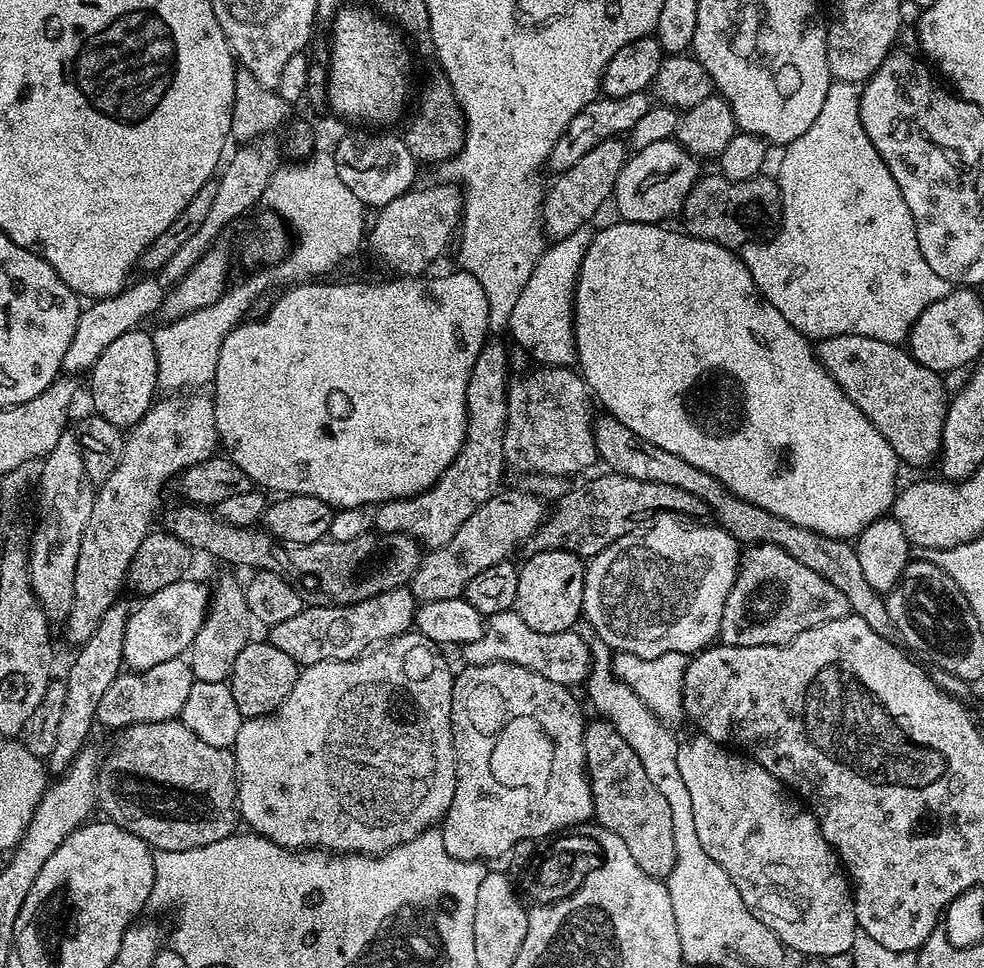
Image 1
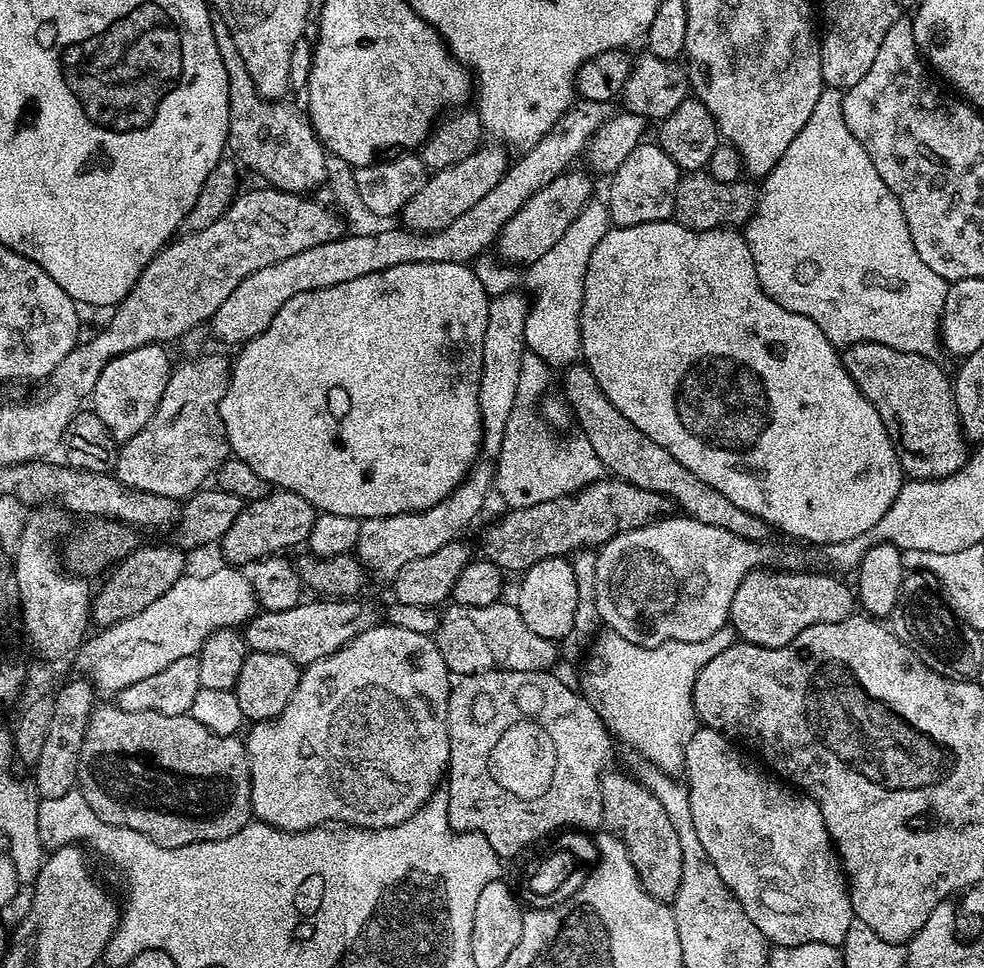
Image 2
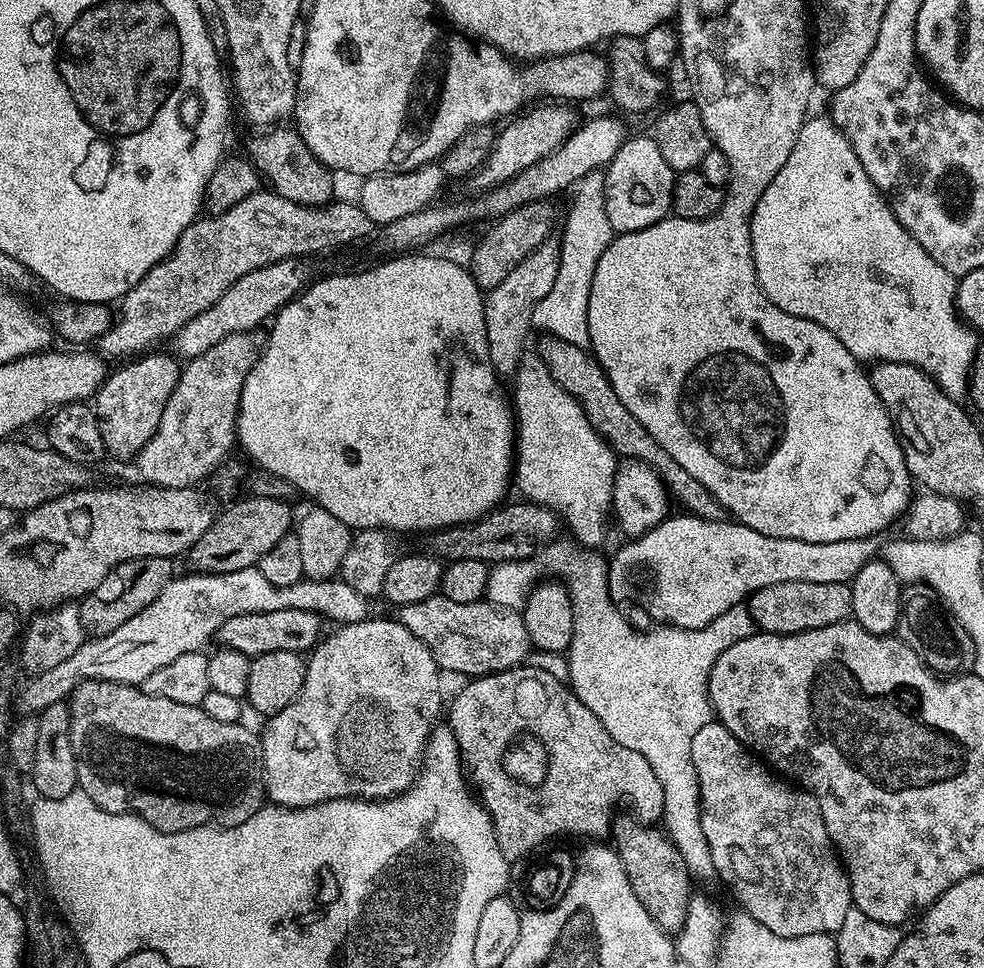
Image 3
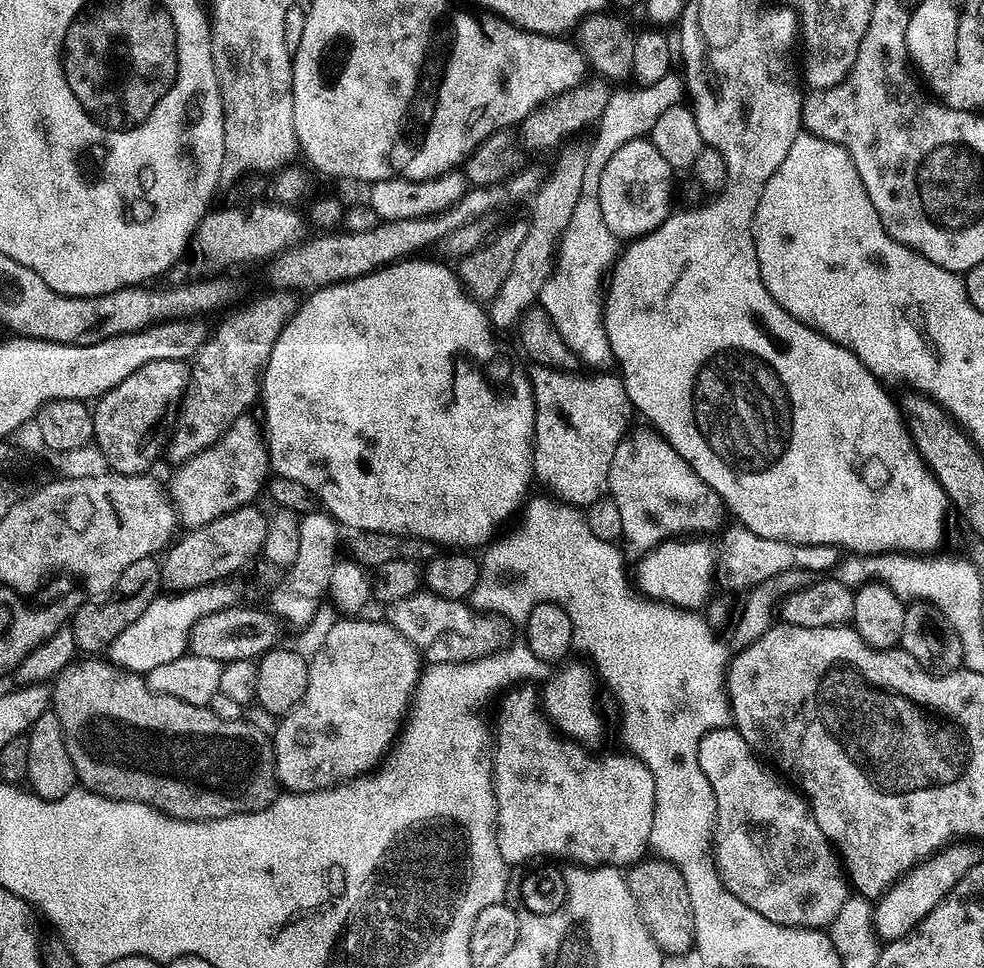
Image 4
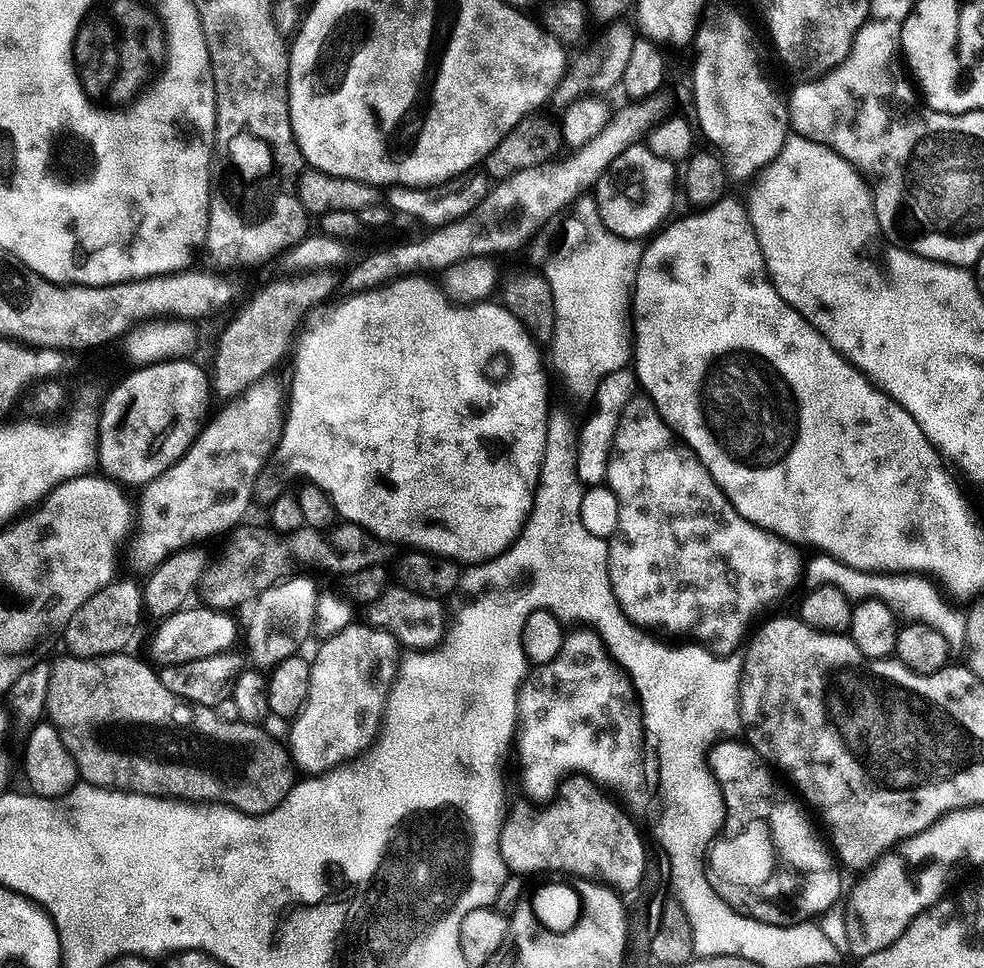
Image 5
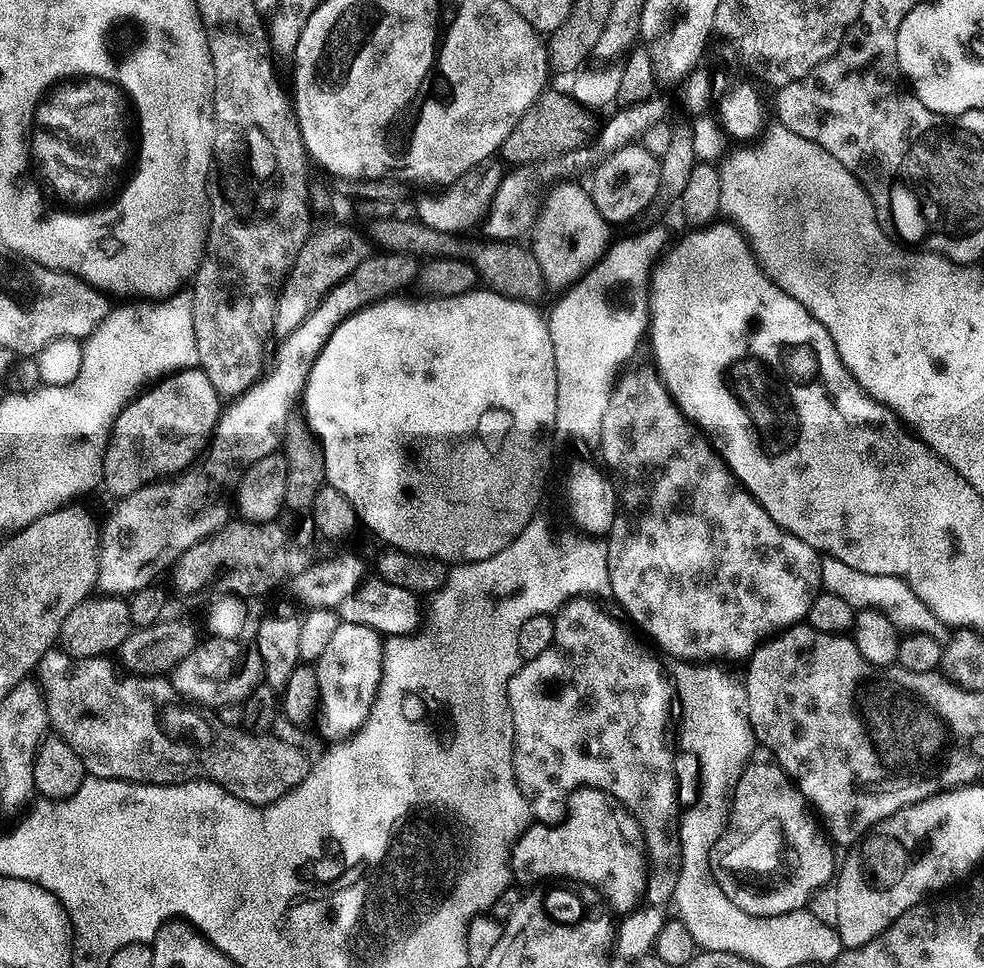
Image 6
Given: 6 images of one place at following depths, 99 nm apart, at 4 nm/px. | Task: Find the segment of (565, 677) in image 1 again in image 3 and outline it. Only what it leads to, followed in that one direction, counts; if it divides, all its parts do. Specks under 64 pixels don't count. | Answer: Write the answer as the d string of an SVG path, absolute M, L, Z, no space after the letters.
M434 595L422 602L405 604L399 609L398 619L400 623L418 638L430 650L430 654L436 660L437 668L445 673L457 672L463 678L475 678L488 676L492 672L505 672L508 668L519 668L530 653L528 635L524 625L523 615L511 608L500 608L496 604L481 602L479 604L463 604L462 602L450 602L450 598L442 595Z

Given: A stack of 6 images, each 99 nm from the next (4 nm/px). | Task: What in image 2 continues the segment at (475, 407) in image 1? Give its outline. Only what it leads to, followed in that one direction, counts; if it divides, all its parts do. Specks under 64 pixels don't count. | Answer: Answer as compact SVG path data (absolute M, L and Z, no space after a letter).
M520 290L507 292L506 294L493 297L489 301L486 338L483 340L483 372L479 380L479 408L481 417L481 457L490 460L490 462L477 461L473 465L471 472L469 472L469 477L451 495L447 496L441 504L430 506L425 512L403 512L393 516L379 516L378 518L361 520L360 533L358 534L354 555L371 575L373 572L378 579L385 580L385 582L395 580L398 570L402 570L402 566L406 566L406 562L414 562L414 558L426 558L430 554L434 554L434 550L442 550L442 546L446 546L452 540L457 539L462 534L460 532L483 508L488 492L491 493L494 484L494 461L497 461L500 454L506 424L515 406L518 380L520 378L520 363L524 352L527 351L525 318L528 316L529 307L529 297L526 298L520 293Z

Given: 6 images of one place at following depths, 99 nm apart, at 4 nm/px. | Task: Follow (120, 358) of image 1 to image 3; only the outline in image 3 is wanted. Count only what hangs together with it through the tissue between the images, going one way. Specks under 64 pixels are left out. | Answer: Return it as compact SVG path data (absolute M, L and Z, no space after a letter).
M156 352L151 354L140 354L135 358L129 359L120 369L109 371L108 379L104 385L97 390L94 397L94 411L98 430L102 434L104 451L109 457L117 456L120 460L131 461L150 442L154 430L158 430L158 422L162 422L162 410L166 410L166 402L174 390L174 386L180 377L182 367L181 361L175 355L163 356L162 353Z

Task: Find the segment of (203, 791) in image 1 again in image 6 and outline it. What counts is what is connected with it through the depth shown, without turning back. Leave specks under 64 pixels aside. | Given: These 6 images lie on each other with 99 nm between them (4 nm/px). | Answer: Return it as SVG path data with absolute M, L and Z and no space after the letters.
M53 650L42 654L40 665L37 666L34 673L40 693L44 696L51 731L60 739L65 740L70 746L70 750L74 750L74 754L78 754L87 775L97 776L99 780L129 780L131 784L181 784L187 780L209 780L225 788L234 798L238 798L247 804L259 804L261 806L273 804L275 800L282 798L290 790L294 790L294 786L298 786L302 782L302 778L306 778L310 767L310 756L307 756L298 745L291 744L288 740L279 740L276 734L249 732L240 726L221 724L219 719L216 718L207 720L200 713L203 711L197 710L191 703L185 702L177 694L171 679L164 676L134 676L128 674L123 677L125 680L119 680L116 677L116 672L118 673L117 665L113 661L112 665L108 660L111 659L104 656L87 656L77 660L75 656L68 656L62 650Z

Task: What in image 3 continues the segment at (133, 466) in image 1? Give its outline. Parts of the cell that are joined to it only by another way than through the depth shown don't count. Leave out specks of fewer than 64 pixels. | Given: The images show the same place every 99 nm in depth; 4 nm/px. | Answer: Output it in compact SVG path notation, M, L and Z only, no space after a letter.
M239 332L230 334L230 338L222 338L218 346L210 346L206 354L191 357L181 367L180 377L166 402L166 410L162 410L162 422L158 422L158 430L142 446L135 456L134 465L140 471L145 485L157 488L190 488L199 485L199 480L209 476L225 463L224 455L237 443L236 414L240 411L240 395L246 382L246 374L256 365L262 351L262 340L256 332Z

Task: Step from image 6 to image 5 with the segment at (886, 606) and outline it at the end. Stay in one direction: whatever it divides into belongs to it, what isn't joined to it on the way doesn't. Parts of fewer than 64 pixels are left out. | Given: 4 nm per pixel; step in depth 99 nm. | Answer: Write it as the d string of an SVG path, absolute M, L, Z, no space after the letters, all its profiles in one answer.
M816 554L813 557L813 560L809 559L806 564L806 580L811 587L838 586L838 590L842 590L842 594L846 594L846 598L853 602L862 600L881 600L882 602L886 602L886 606L890 606L901 621L913 624L925 624L932 627L933 630L938 630L938 634L942 634L942 638L946 638L946 646L949 653L956 654L956 652L963 653L965 651L966 615L963 611L959 612L958 609L951 608L947 604L949 601L946 599L945 593L929 577L923 574L909 574L907 572L867 572L866 570L854 570L854 566L846 566L846 562L842 562L833 556Z

